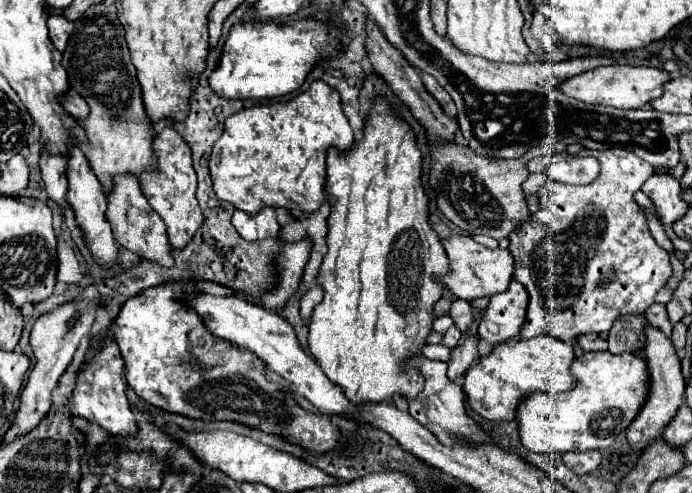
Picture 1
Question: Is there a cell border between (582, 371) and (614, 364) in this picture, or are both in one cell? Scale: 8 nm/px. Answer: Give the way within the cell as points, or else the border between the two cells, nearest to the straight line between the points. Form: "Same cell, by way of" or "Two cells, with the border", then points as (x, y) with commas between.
Same cell, by way of (599, 365)

